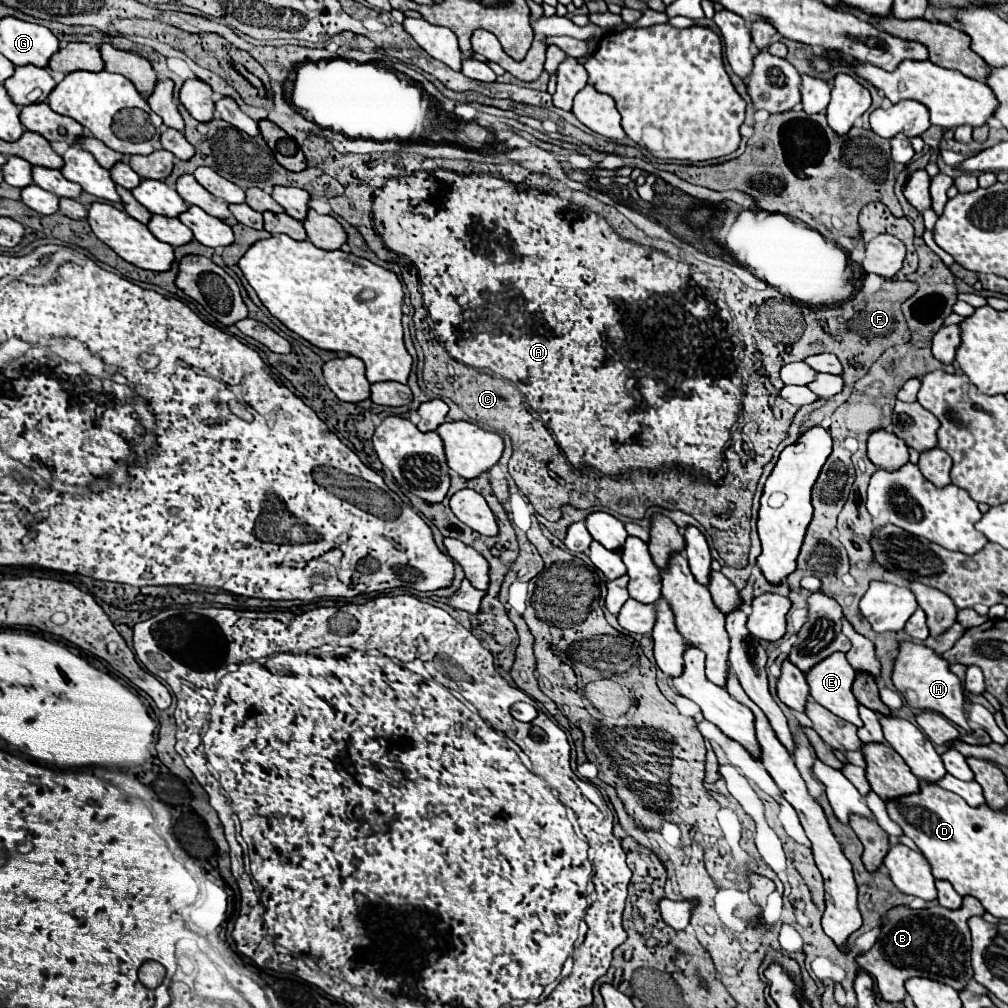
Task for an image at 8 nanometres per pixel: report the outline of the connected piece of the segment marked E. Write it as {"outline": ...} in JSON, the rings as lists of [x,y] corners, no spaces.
{"outline":[[[842,652],[830,654],[826,660],[818,662],[816,668],[810,668],[810,672],[806,672],[810,696],[832,714],[860,728],[862,720],[858,716],[858,702],[852,694],[854,676],[856,672],[854,668],[850,668],[850,662]]]}

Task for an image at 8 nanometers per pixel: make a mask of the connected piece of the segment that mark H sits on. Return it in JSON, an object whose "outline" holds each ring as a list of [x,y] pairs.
{"outline":[[[902,642],[900,654],[894,662],[892,682],[896,690],[906,698],[906,704],[920,710],[932,710],[948,718],[952,724],[958,724],[968,734],[972,734],[972,728],[968,724],[968,718],[964,714],[964,696],[962,696],[962,684],[960,678],[948,668],[948,662],[938,656],[932,648],[924,644],[914,642]]]}

